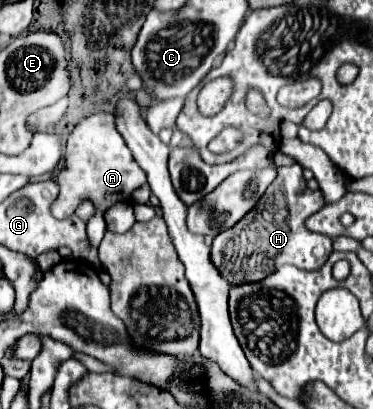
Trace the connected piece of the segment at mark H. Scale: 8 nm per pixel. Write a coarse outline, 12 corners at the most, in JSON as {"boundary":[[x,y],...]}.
{"boundary":[[302,166],[278,168],[258,204],[212,244],[230,284],[276,266],[318,270],[332,238]]}

